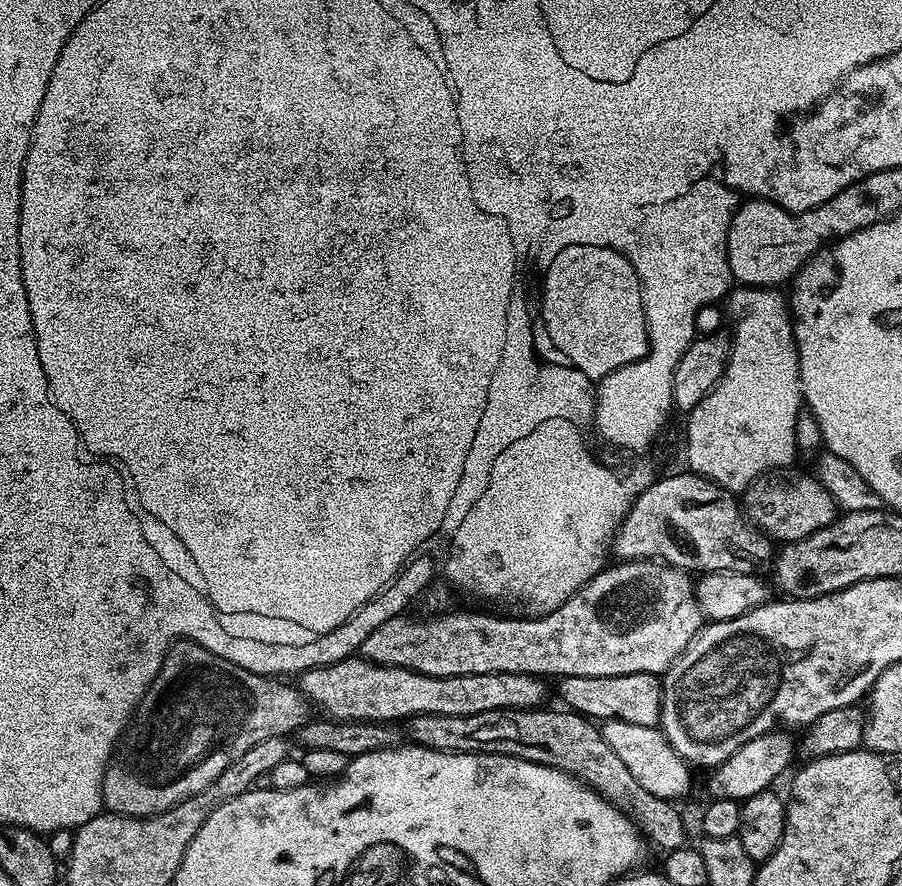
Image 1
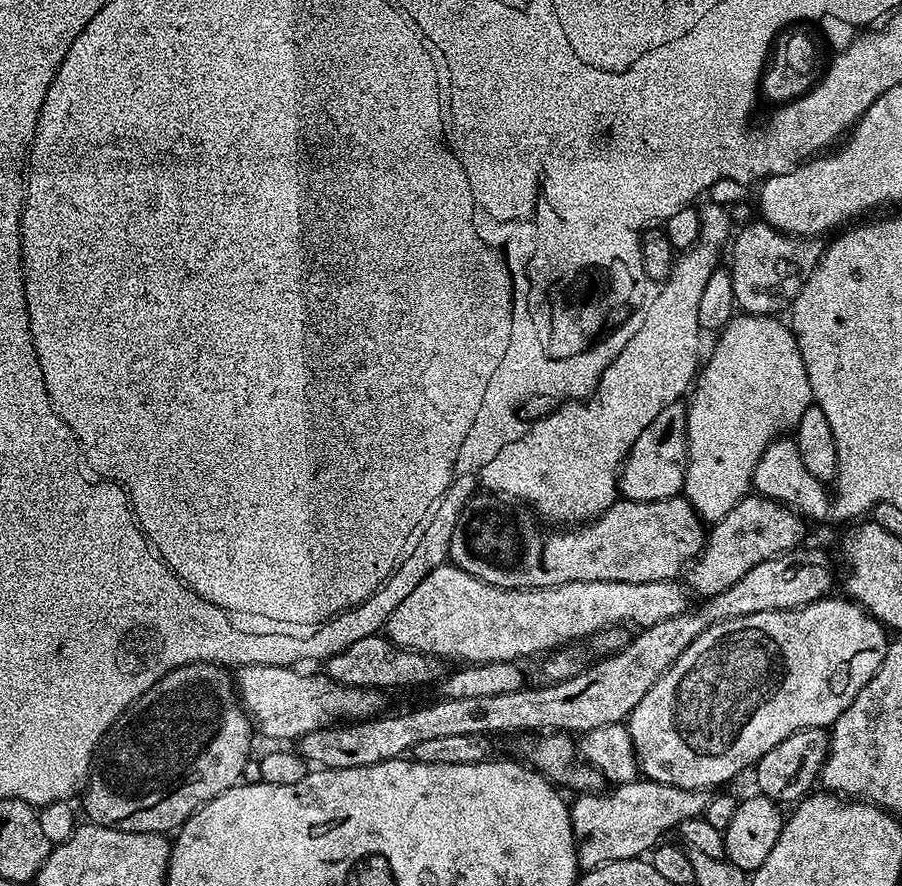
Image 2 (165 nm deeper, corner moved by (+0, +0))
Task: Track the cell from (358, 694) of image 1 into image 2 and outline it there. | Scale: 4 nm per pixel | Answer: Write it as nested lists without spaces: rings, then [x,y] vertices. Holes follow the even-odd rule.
[[[246,664],[237,667],[234,672],[234,687],[238,699],[248,713],[255,731],[260,732],[272,742],[299,742],[306,734],[319,728],[329,727],[337,722],[355,722],[373,719],[385,711],[385,693],[378,688],[359,688],[334,682],[328,675],[311,676],[308,672],[295,672],[297,669],[282,664]]]

